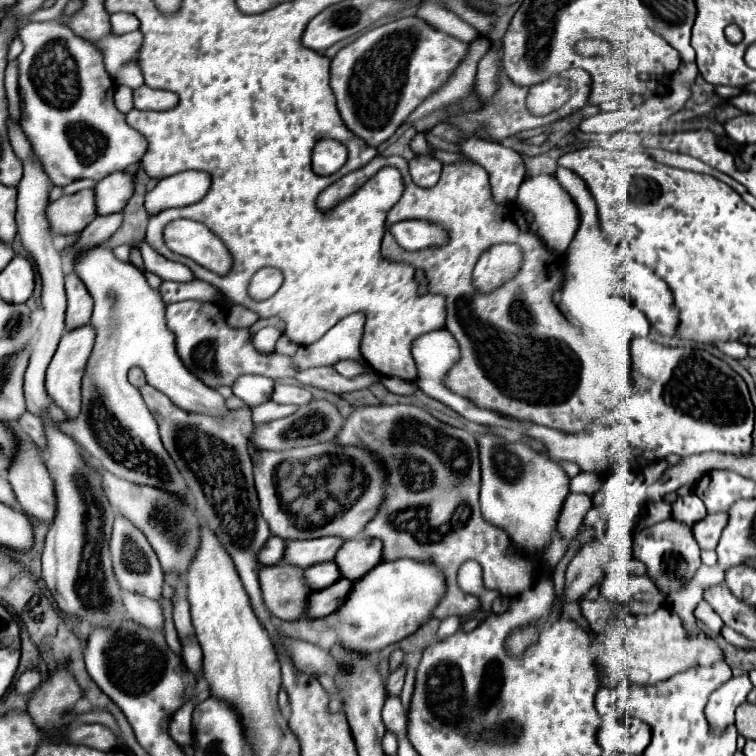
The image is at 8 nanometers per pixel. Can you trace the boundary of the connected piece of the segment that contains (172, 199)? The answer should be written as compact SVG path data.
M180 172L162 178L154 190L146 194L148 214L158 214L168 208L182 208L202 200L212 184L210 174L206 172Z

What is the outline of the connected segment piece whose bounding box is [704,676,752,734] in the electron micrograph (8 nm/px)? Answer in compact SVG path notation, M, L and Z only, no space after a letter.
M738 676L738 678L730 678L710 696L704 714L712 732L720 734L724 732L724 728L734 724L734 710L746 702L750 690L752 690L750 678Z

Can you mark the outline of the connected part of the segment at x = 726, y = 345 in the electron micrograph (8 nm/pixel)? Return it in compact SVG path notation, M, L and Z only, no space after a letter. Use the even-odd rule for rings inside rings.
M716 342L714 346L716 346L720 352L728 354L728 356L732 356L732 358L736 358L736 360L746 358L746 352L748 352L748 348L746 348L744 344L740 344L740 342Z

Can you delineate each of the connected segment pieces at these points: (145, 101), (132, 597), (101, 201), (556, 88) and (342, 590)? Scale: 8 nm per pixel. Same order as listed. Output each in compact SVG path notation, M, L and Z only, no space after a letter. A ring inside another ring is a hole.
M146 84L134 90L134 106L138 110L170 110L176 104L178 96L170 90L154 90Z
M124 592L122 594L122 606L124 606L128 618L136 620L138 624L144 624L150 628L162 628L164 626L164 616L162 616L158 602L146 598L142 594Z
M114 172L96 184L96 208L100 216L122 212L134 194L134 174Z
M550 78L542 84L536 84L530 88L526 106L532 114L542 116L558 110L572 94L572 84L566 78Z
M340 578L332 588L312 592L312 618L322 618L328 614L334 614L346 600L348 592L352 590L354 582Z

